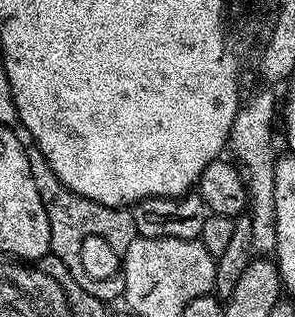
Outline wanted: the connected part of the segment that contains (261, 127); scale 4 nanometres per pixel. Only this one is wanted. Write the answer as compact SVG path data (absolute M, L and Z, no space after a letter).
M265 87L262 93L246 100L235 115L235 123L229 132L229 145L237 151L236 164L245 174L245 186L249 192L248 216L251 219L253 252L269 255L277 248L275 231L275 152L273 153L273 119L279 115L279 97Z

